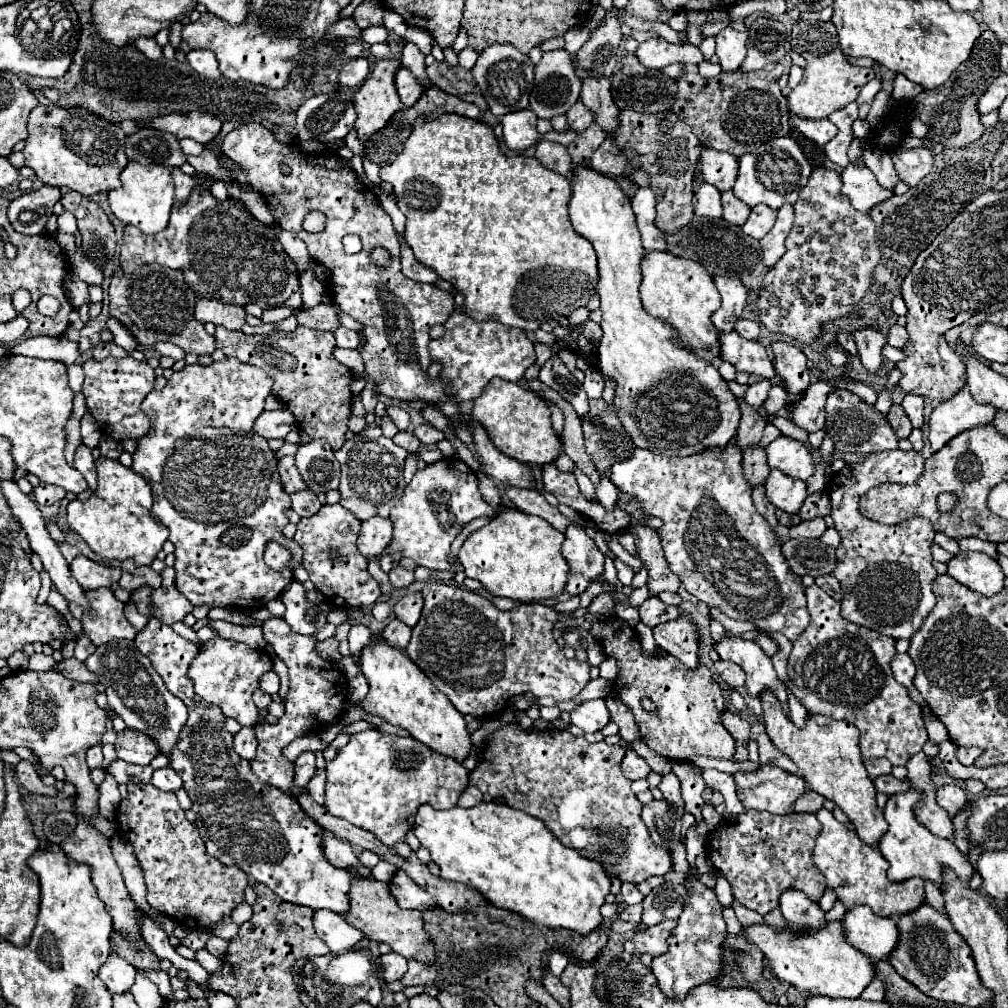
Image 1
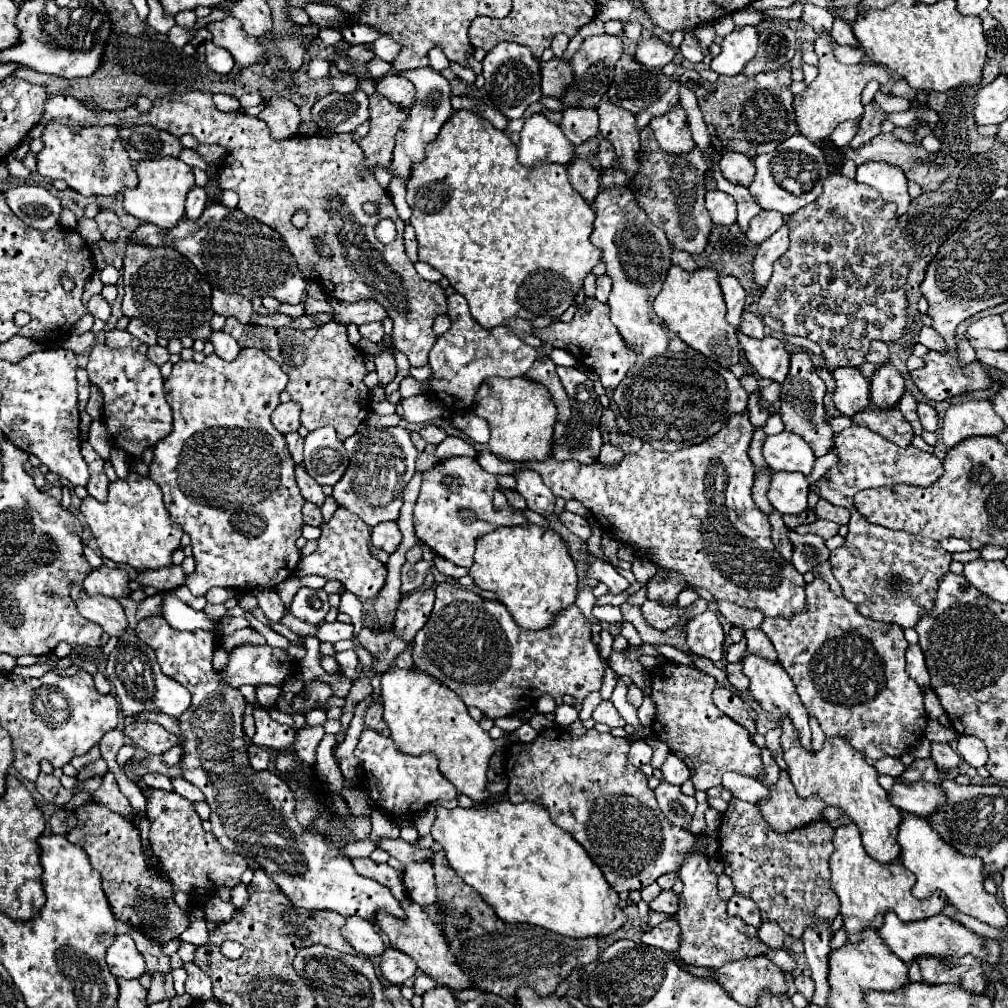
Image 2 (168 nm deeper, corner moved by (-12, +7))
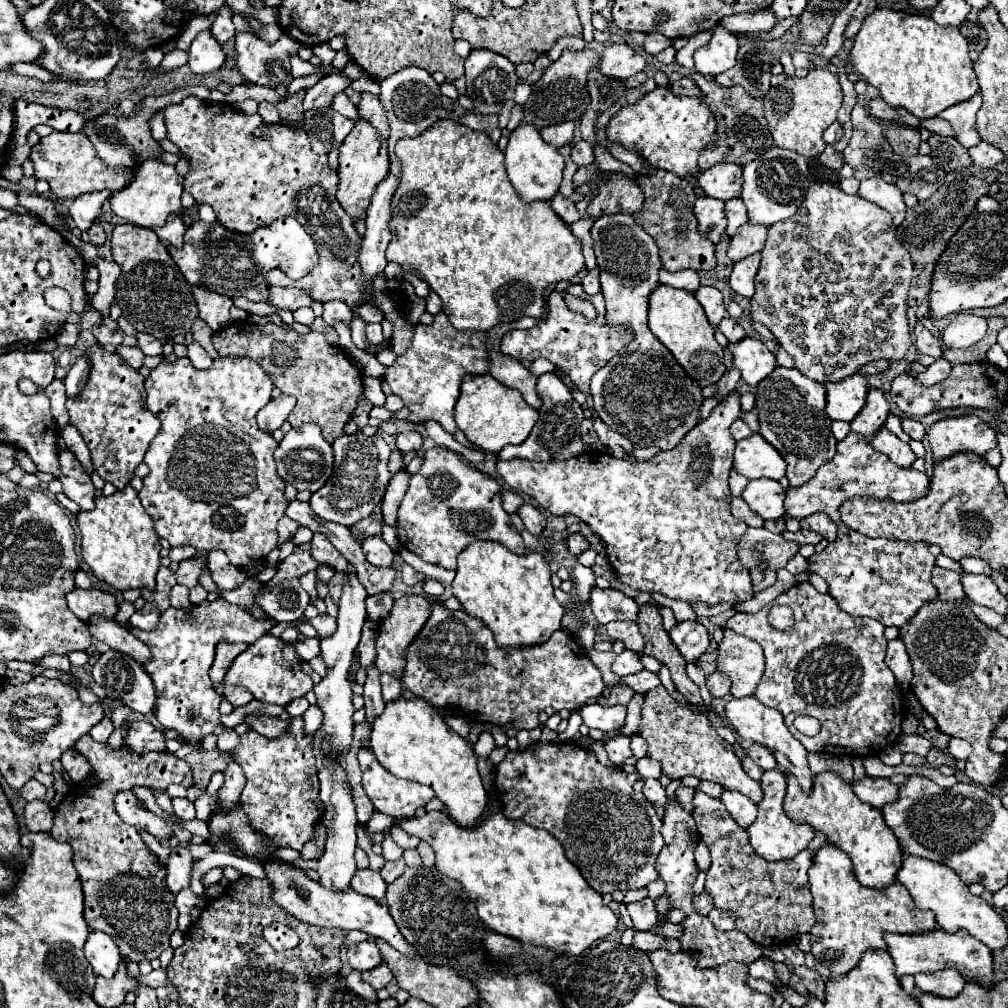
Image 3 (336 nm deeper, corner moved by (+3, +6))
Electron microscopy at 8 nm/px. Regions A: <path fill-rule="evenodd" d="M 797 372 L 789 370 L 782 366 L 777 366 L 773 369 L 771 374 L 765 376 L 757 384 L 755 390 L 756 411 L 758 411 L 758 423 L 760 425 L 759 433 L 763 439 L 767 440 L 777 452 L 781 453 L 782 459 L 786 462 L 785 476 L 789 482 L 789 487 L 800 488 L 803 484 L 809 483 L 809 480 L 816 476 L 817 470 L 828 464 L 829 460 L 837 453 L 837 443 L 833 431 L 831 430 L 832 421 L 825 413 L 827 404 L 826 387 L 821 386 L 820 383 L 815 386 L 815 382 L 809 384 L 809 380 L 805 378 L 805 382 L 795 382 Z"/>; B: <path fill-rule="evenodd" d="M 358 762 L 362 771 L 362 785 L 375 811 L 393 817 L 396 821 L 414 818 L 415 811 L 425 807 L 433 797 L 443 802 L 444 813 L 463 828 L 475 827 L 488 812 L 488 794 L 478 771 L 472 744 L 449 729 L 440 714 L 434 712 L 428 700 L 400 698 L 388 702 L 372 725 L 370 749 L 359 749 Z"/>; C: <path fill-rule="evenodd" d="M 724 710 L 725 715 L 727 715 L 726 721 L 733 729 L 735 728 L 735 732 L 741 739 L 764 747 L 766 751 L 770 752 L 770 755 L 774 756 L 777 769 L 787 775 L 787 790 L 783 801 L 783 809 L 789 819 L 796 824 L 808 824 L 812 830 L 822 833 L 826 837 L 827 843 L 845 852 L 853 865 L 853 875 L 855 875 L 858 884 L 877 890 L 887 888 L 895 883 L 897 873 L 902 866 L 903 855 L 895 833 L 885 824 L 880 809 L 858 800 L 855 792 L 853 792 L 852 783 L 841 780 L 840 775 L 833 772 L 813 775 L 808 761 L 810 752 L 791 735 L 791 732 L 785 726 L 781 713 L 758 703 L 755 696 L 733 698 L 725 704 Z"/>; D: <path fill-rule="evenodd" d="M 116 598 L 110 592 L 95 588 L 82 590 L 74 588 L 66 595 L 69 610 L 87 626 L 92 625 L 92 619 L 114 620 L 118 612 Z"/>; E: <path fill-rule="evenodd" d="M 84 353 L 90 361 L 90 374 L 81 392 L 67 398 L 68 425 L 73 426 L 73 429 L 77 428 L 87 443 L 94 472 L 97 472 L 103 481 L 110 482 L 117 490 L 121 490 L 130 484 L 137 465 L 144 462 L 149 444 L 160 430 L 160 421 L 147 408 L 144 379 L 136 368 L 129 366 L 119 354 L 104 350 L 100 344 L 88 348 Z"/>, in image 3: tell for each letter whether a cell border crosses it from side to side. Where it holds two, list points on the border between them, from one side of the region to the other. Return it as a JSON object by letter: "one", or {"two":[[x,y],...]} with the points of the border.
{"A":"one","B":{"two":[[370,749],[377,762],[386,771],[398,777],[427,785],[433,791],[434,796]]},"C":{"two":[[787,775],[790,774],[806,794],[811,791],[814,775]]},"D":"one","E":"one"}

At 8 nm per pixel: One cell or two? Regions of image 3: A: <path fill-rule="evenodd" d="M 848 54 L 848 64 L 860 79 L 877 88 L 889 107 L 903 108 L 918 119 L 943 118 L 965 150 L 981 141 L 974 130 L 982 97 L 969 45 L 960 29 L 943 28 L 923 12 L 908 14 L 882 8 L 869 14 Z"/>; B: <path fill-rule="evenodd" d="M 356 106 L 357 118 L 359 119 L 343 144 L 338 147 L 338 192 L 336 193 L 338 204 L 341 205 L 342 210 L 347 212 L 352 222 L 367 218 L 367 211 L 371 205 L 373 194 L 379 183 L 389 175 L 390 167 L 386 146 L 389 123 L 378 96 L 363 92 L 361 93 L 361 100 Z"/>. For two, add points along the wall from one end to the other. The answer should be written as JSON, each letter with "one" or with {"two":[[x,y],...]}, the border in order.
{"A":{"two":[[979,93],[975,93],[969,99],[945,107],[936,116]]},"B":{"two":[[359,119],[371,124],[377,132],[377,138],[385,143]]}}

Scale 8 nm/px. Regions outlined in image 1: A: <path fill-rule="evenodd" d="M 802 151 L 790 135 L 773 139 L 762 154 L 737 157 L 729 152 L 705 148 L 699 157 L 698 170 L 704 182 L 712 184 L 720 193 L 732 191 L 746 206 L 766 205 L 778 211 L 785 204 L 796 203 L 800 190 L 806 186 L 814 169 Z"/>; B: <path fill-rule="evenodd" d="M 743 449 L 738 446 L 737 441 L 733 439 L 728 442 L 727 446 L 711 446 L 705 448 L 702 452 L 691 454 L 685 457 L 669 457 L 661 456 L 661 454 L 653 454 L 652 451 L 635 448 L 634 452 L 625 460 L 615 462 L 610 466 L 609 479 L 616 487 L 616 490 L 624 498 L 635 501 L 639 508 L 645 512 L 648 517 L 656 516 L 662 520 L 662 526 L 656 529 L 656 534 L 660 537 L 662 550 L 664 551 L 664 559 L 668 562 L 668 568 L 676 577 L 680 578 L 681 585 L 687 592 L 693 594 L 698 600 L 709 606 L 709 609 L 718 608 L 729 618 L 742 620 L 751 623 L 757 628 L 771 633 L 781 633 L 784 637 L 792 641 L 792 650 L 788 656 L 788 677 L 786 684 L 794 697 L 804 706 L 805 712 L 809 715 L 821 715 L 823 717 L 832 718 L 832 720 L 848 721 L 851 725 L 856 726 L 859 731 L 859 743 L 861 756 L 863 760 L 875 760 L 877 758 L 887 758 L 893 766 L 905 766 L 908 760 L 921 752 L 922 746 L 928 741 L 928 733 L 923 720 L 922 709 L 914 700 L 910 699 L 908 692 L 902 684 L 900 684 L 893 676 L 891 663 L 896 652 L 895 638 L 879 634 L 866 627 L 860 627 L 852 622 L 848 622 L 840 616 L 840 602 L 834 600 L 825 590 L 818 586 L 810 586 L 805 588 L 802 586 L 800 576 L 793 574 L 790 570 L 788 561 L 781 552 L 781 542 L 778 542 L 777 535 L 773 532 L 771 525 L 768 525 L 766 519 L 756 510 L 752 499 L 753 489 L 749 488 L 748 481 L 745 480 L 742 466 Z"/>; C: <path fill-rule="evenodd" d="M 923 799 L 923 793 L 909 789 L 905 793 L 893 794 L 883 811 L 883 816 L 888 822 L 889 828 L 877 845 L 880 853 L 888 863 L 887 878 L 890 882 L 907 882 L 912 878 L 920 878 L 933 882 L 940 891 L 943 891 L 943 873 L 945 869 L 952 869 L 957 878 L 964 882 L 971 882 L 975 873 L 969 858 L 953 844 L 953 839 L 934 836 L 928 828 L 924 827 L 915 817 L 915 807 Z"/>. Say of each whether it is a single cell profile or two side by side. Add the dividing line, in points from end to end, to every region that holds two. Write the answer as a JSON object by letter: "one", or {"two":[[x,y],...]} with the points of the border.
{"A":{"two":[[738,157],[737,176],[731,190]]},"B":{"two":[[805,588],[804,596],[809,621],[803,632],[792,641]]},"C":"one"}

